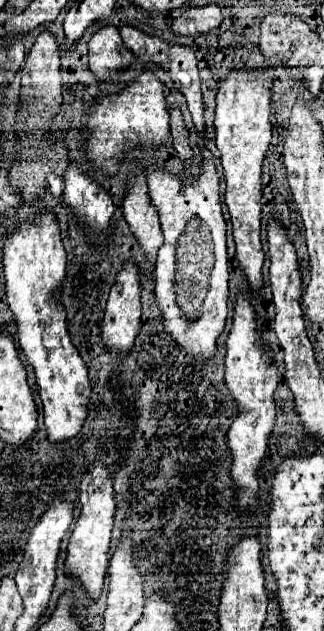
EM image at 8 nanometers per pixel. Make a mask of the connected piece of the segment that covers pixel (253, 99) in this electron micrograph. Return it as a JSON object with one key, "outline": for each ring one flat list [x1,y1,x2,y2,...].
{"outline":[[245,67,231,69,217,89,217,111,215,111,215,143,221,153,221,165,227,181,225,203,231,213,233,237,237,245,237,261,243,269,249,291,259,293,263,287,261,267,263,267,263,247,261,247,261,201,263,201,263,159,271,145,271,85,275,67]]}

